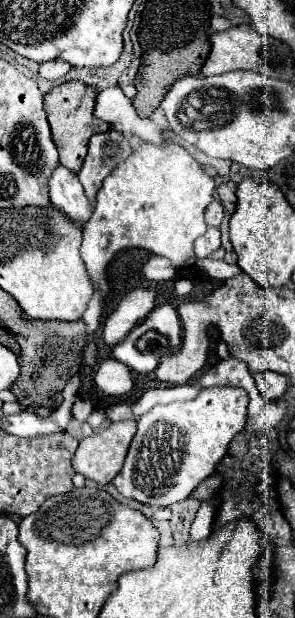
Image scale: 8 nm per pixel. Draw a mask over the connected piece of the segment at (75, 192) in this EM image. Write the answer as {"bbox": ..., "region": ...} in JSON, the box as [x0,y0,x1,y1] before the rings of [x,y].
{"bbox":[49,166,95,228],"region":[[[59,166],[51,176],[49,196],[53,206],[65,214],[67,220],[85,228],[87,220],[91,218],[95,204],[85,196],[85,190],[77,178],[77,174],[69,172],[67,168]]]}

